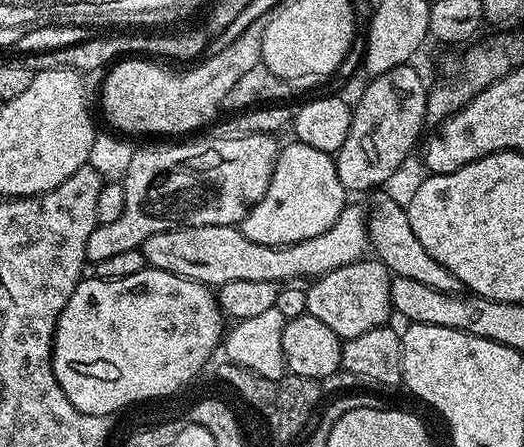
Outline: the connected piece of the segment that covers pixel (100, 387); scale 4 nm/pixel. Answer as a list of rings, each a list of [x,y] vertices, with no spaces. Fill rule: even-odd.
[[[148,266],[140,273],[132,273],[132,277],[86,277],[68,297],[68,305],[64,305],[54,330],[54,376],[79,415],[110,417],[113,411],[122,411],[145,399],[162,399],[192,382],[210,354],[217,347],[219,350],[224,339],[222,323],[224,316],[215,292],[204,283]]]

